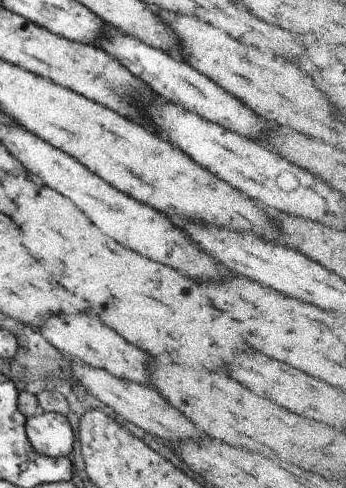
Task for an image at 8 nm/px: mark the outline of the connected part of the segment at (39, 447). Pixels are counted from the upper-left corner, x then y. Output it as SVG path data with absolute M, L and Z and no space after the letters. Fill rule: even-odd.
M39 411L26 418L25 433L38 454L65 457L72 448L72 429L60 413Z

